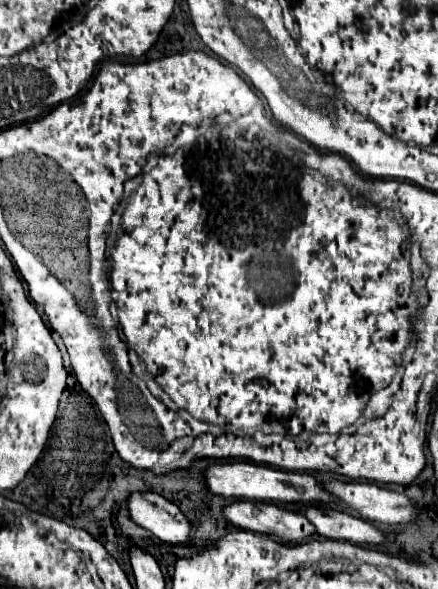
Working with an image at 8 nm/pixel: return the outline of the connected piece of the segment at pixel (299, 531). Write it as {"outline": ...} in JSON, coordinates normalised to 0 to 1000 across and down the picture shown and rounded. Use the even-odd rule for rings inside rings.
{"outline":[[[543,851],[521,857],[511,874],[543,898],[575,898],[575,905],[621,908],[662,925],[676,925],[721,905],[717,891],[694,874],[644,864],[626,854]]]}

